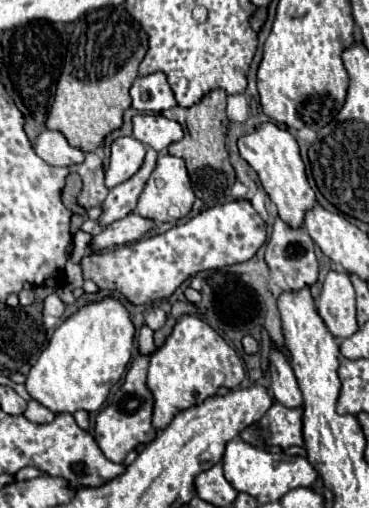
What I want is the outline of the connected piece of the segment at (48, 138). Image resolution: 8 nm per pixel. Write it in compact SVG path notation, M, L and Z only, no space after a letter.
M49 129L43 131L35 139L33 149L43 161L47 161L49 165L57 165L57 167L69 167L85 159L85 153L77 147L71 147L67 139L63 137L63 133L49 131Z

